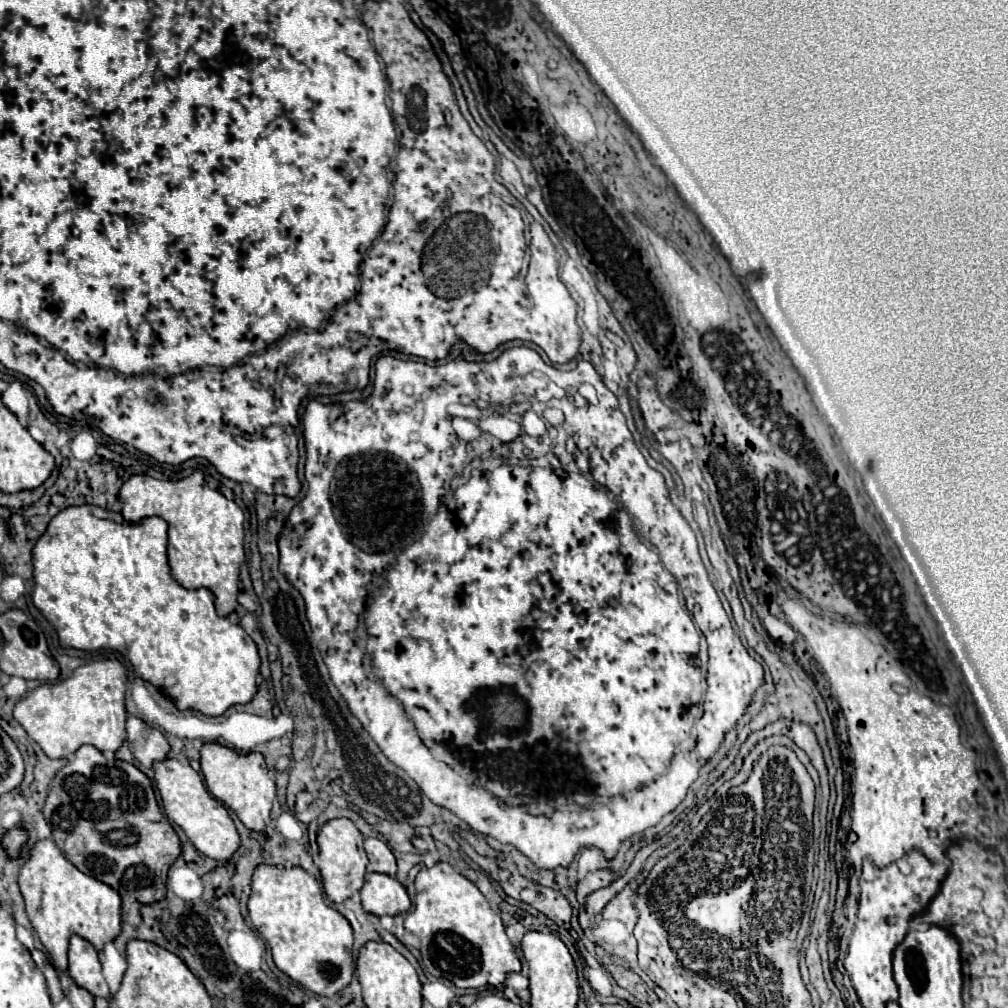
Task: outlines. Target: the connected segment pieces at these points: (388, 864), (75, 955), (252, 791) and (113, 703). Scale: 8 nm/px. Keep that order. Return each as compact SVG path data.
M364 839L364 849L370 859L368 871L376 873L386 873L390 877L396 875L396 859L392 855L392 849L380 841L380 839Z
M72 935L68 951L68 973L78 987L90 991L94 997L108 997L110 989L102 975L98 951L80 935Z
M204 743L200 751L200 767L208 791L218 801L230 807L248 829L258 833L266 831L270 823L270 809L276 797L276 787L274 787L274 775L268 771L266 761L260 753L242 755L220 743Z
M116 659L94 661L78 667L68 679L54 685L40 685L28 697L14 705L14 719L42 747L50 759L62 759L82 745L94 745L98 751L118 751L126 741L124 707L124 667Z

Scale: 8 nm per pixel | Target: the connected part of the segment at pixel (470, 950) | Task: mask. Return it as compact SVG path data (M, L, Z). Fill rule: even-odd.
M436 863L432 869L422 867L416 877L416 899L414 911L404 919L404 927L408 933L414 933L420 939L422 963L434 977L444 977L452 981L456 987L482 987L482 985L502 985L508 973L520 971L520 959L504 933L502 919L492 911L486 897L480 889L468 881L464 875L456 873L448 863Z

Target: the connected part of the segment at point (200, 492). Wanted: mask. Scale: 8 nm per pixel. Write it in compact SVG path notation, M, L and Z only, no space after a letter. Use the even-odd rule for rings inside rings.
M194 471L190 477L180 481L158 481L148 475L132 475L120 489L120 501L122 501L122 517L130 523L136 523L144 517L162 517L170 529L168 529L168 561L172 569L172 577L186 589L210 589L216 597L215 605L218 615L226 617L234 611L238 605L238 573L240 565L244 563L244 513L234 503L228 501L220 491L210 489L204 483L202 471Z

